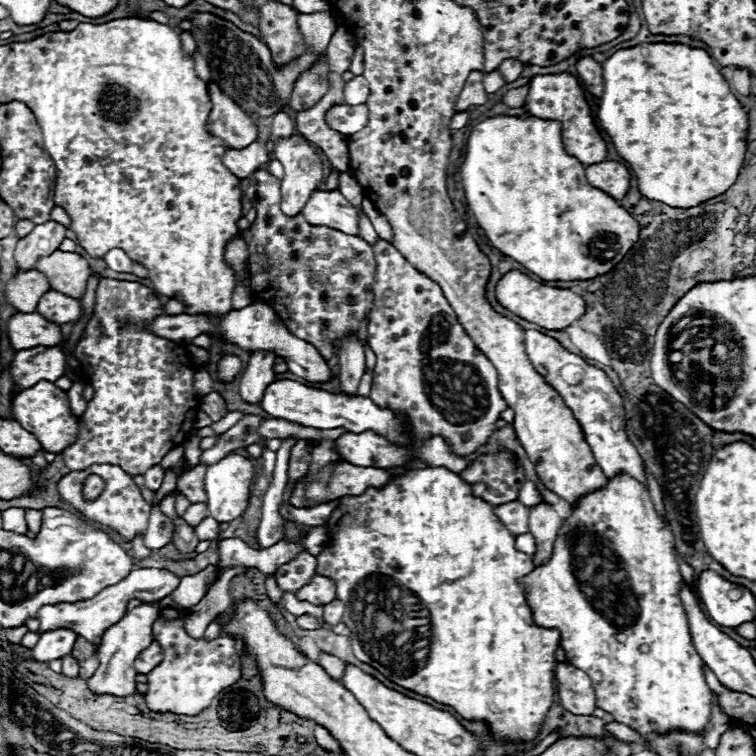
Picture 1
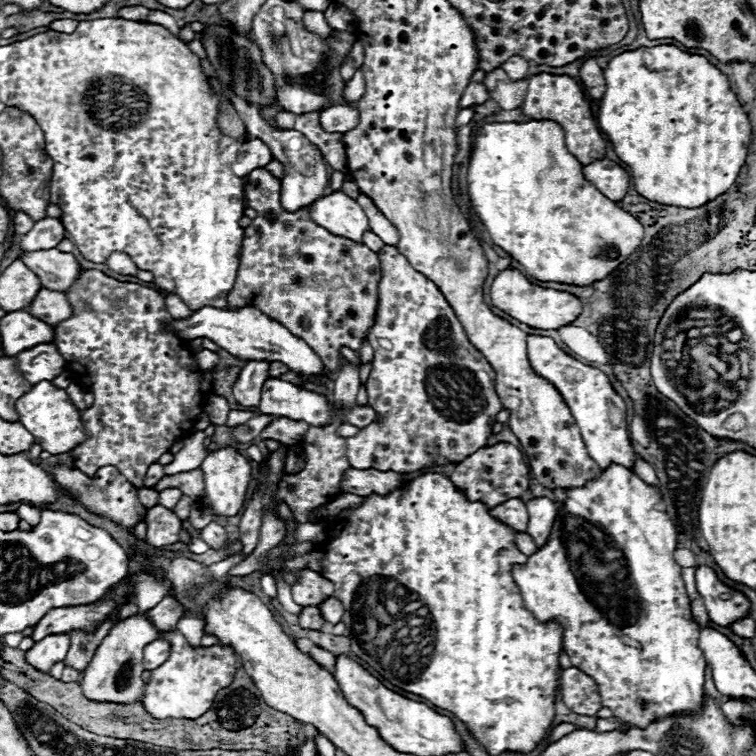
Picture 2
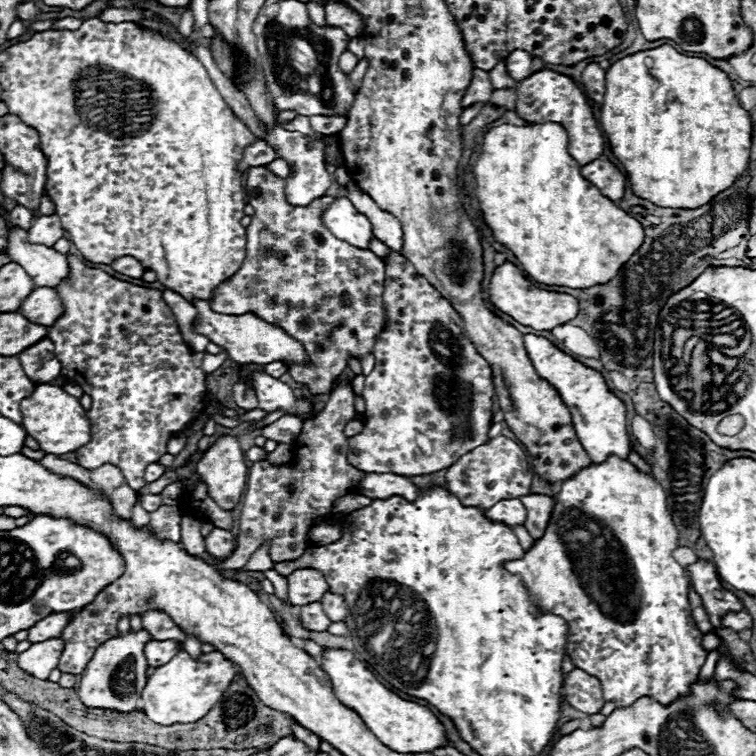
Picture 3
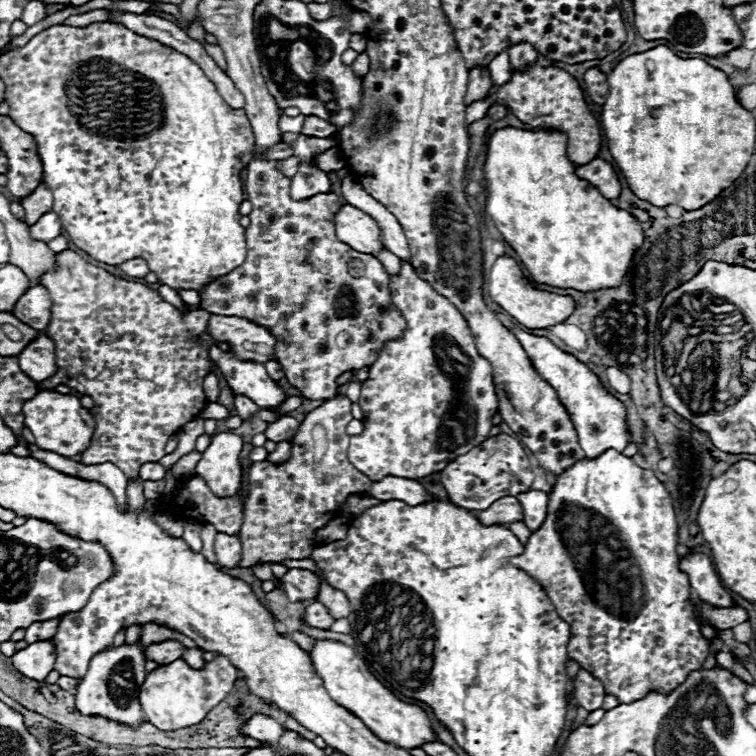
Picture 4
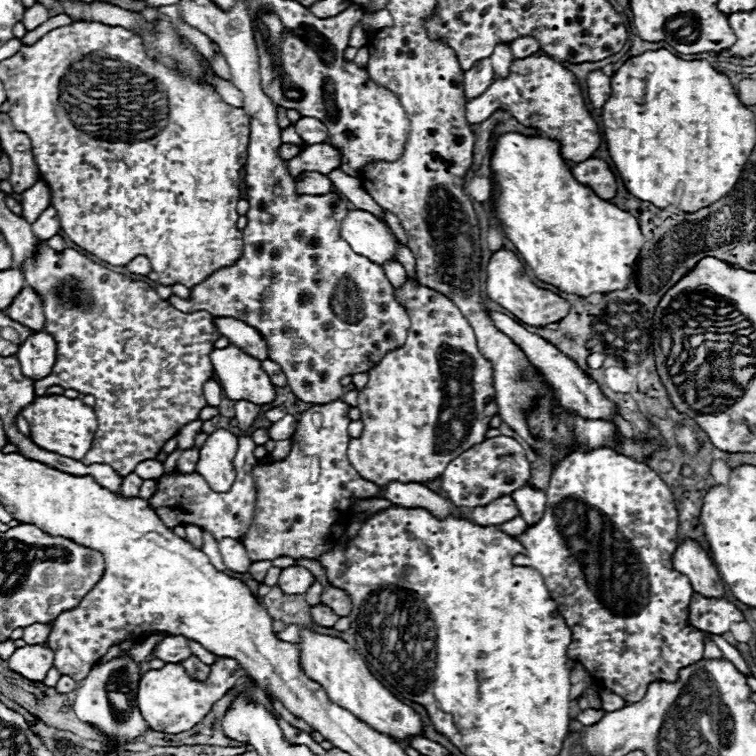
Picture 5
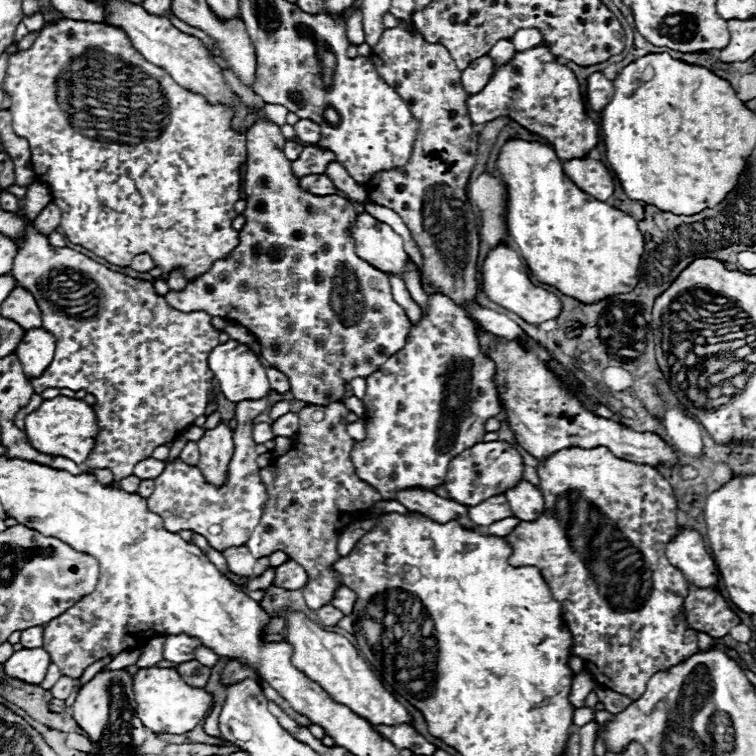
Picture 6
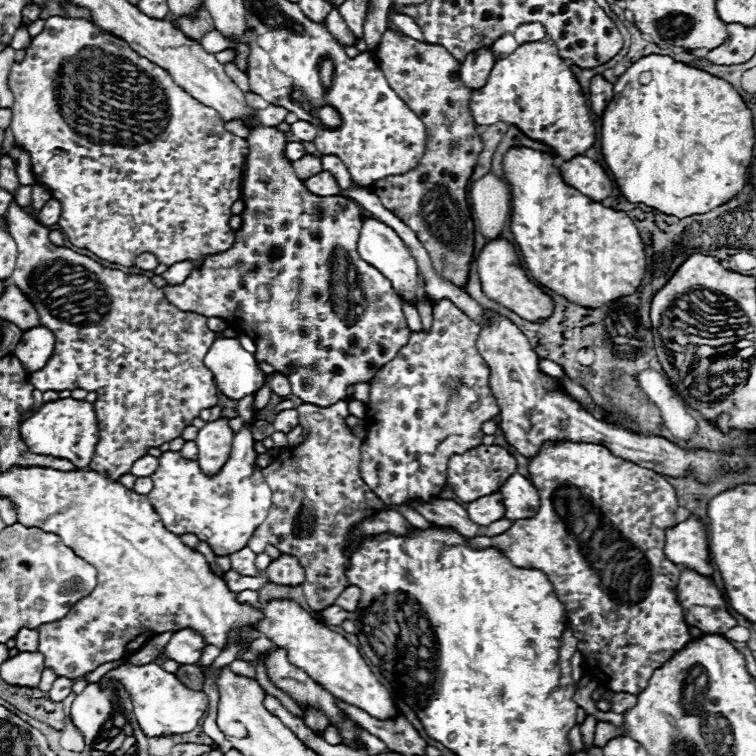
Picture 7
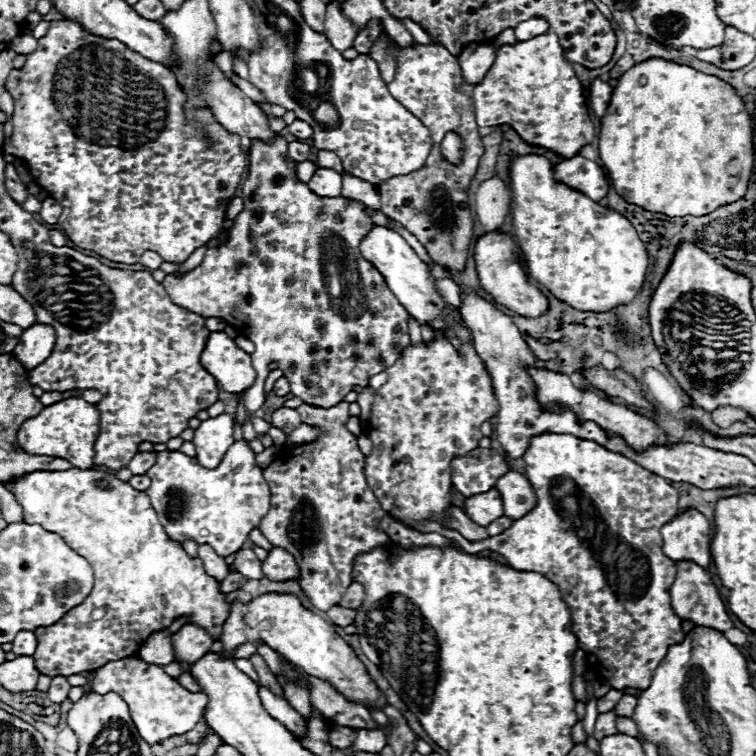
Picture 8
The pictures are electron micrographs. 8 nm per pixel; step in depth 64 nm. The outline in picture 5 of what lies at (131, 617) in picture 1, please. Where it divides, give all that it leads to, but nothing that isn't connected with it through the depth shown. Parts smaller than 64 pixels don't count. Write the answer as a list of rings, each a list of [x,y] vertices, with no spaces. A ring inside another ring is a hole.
[[[124,652],[118,654],[116,658],[112,658],[106,664],[94,664],[92,670],[90,670],[90,674],[80,682],[80,688],[76,690],[76,698],[74,698],[74,704],[72,704],[74,714],[82,722],[90,722],[90,724],[98,726],[102,732],[106,732],[108,736],[112,736],[116,740],[142,736],[146,732],[148,724],[142,718],[138,702],[136,702],[136,692],[138,692],[138,680],[140,680],[140,676],[142,676],[140,662],[134,662]],[[108,694],[118,694],[118,696],[126,698],[126,702],[124,700],[122,700],[122,704],[112,702],[108,698]]]

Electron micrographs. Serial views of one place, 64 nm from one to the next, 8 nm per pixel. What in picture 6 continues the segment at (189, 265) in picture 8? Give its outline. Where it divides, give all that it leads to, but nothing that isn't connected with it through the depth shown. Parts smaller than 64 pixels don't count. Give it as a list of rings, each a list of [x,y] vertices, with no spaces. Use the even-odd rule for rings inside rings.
[[[181,269],[173,270],[169,274],[166,283],[168,284],[171,290],[180,291],[185,287],[187,281],[185,280],[183,275],[184,274]]]

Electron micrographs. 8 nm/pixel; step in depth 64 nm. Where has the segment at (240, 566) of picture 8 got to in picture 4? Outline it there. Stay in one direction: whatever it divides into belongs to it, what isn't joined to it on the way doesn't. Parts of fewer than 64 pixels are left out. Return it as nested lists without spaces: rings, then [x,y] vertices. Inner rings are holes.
[[[218,532],[214,538],[214,554],[220,566],[236,568],[240,562],[240,540],[238,536],[230,536],[224,532]]]

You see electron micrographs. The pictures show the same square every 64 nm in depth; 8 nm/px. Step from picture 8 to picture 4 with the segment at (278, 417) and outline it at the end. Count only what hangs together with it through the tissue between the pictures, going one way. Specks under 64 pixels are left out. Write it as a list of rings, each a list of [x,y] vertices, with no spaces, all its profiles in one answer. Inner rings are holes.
[[[282,416],[264,430],[266,438],[272,442],[290,442],[296,432],[298,432],[298,420],[292,416]]]

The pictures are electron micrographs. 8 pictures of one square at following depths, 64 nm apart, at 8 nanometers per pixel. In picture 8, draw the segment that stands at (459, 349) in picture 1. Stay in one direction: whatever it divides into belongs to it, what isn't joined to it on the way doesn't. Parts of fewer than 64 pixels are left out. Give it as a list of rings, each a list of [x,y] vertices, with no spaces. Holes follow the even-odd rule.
[[[444,310],[444,316],[452,328],[452,332],[464,342],[460,350],[456,350],[448,338],[436,334],[428,344],[408,344],[402,356],[384,372],[388,380],[374,392],[372,418],[368,426],[368,436],[372,440],[372,454],[364,458],[364,476],[378,502],[386,512],[394,518],[404,520],[406,526],[414,528],[416,520],[434,520],[444,514],[450,506],[450,462],[454,456],[464,456],[466,452],[478,448],[482,438],[480,424],[498,414],[498,402],[492,392],[490,374],[474,350],[472,330],[468,326],[460,326],[462,316],[454,318],[454,312]]]

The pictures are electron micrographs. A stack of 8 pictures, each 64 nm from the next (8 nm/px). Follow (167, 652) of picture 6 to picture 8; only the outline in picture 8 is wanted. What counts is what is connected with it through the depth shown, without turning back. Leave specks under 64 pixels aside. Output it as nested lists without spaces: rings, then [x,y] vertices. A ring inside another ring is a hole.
[[[186,624],[172,636],[174,656],[182,662],[194,664],[210,650],[212,642],[214,640],[202,628],[198,628],[194,624]]]

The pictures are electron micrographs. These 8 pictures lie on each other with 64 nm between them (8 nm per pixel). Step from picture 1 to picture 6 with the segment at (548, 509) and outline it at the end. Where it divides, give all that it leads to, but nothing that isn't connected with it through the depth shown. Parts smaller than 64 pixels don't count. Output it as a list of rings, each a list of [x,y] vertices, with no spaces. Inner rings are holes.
[[[526,480],[518,482],[518,486],[512,488],[512,490],[506,490],[504,496],[510,500],[510,508],[512,508],[514,516],[520,518],[520,520],[532,522],[544,510],[542,492],[536,486],[532,486],[530,482],[526,482]]]

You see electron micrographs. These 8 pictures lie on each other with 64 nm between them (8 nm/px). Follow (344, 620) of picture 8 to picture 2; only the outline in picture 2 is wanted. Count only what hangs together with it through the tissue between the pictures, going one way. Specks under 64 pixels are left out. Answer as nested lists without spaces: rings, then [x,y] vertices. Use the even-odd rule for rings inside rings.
[[[308,606],[304,608],[304,612],[298,616],[298,624],[300,628],[306,628],[306,630],[322,630],[326,620],[322,618],[320,610],[314,608],[314,606]]]

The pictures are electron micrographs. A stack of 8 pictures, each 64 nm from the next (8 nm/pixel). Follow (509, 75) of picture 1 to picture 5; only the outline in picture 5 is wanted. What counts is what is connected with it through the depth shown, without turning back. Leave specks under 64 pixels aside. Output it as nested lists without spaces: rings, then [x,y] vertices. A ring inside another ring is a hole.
[[[528,36],[510,42],[510,50],[512,50],[512,54],[514,54],[516,60],[518,58],[526,58],[526,56],[534,56],[534,54],[540,54],[538,42],[534,38],[528,38]]]

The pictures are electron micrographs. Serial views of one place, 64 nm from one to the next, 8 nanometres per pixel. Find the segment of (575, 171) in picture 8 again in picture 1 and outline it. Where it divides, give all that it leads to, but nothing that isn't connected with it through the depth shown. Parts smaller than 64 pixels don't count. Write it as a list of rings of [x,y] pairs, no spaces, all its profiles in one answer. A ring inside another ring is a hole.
[[[600,162],[586,166],[586,178],[594,188],[622,200],[630,188],[630,170],[620,162]]]

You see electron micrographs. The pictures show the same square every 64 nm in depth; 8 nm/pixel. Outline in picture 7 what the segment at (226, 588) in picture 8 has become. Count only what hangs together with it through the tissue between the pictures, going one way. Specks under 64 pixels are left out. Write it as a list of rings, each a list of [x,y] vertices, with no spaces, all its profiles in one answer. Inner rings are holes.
[[[228,570],[224,574],[224,580],[232,592],[242,592],[242,590],[260,590],[264,584],[268,584],[268,576],[240,576],[234,570]]]

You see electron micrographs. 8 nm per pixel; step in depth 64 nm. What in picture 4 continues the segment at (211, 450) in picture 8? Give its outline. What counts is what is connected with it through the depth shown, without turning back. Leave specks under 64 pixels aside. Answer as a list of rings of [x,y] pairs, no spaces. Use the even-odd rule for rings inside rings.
[[[230,432],[212,436],[210,446],[202,452],[202,460],[196,466],[196,474],[206,480],[214,496],[236,496],[242,484],[240,466],[242,438]]]

